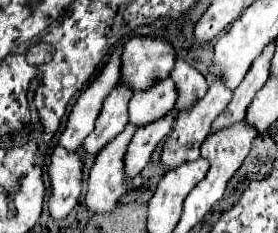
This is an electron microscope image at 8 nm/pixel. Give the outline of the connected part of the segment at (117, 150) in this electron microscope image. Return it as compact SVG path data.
M127 124L127 128L117 136L101 154L95 158L95 164L89 172L87 180L87 194L85 194L85 206L89 214L109 214L115 210L119 198L127 192L127 186L137 188L143 184L143 178L137 176L133 182L125 182L123 174L123 154L133 138L135 130Z

